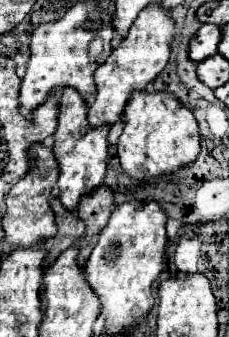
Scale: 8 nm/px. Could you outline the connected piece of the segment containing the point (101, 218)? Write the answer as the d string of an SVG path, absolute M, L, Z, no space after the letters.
M100 185L98 189L94 189L90 197L82 197L82 205L78 205L78 215L86 223L86 237L82 237L82 243L80 243L80 251L82 251L80 259L86 261L90 257L98 241L98 233L106 227L112 209L114 209L114 193L106 185Z

